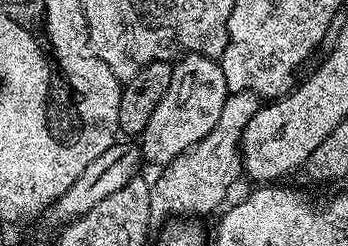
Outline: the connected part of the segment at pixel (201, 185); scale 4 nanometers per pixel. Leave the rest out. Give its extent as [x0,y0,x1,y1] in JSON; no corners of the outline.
[150,92,261,222]

